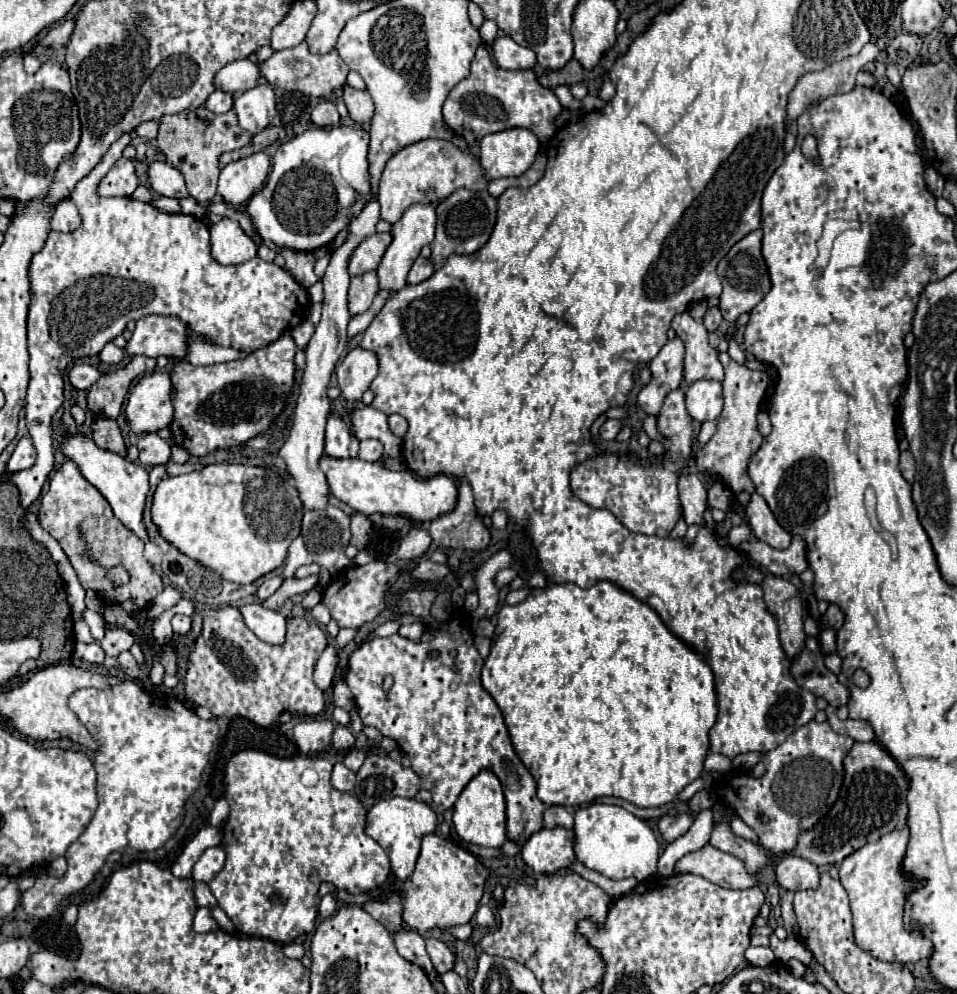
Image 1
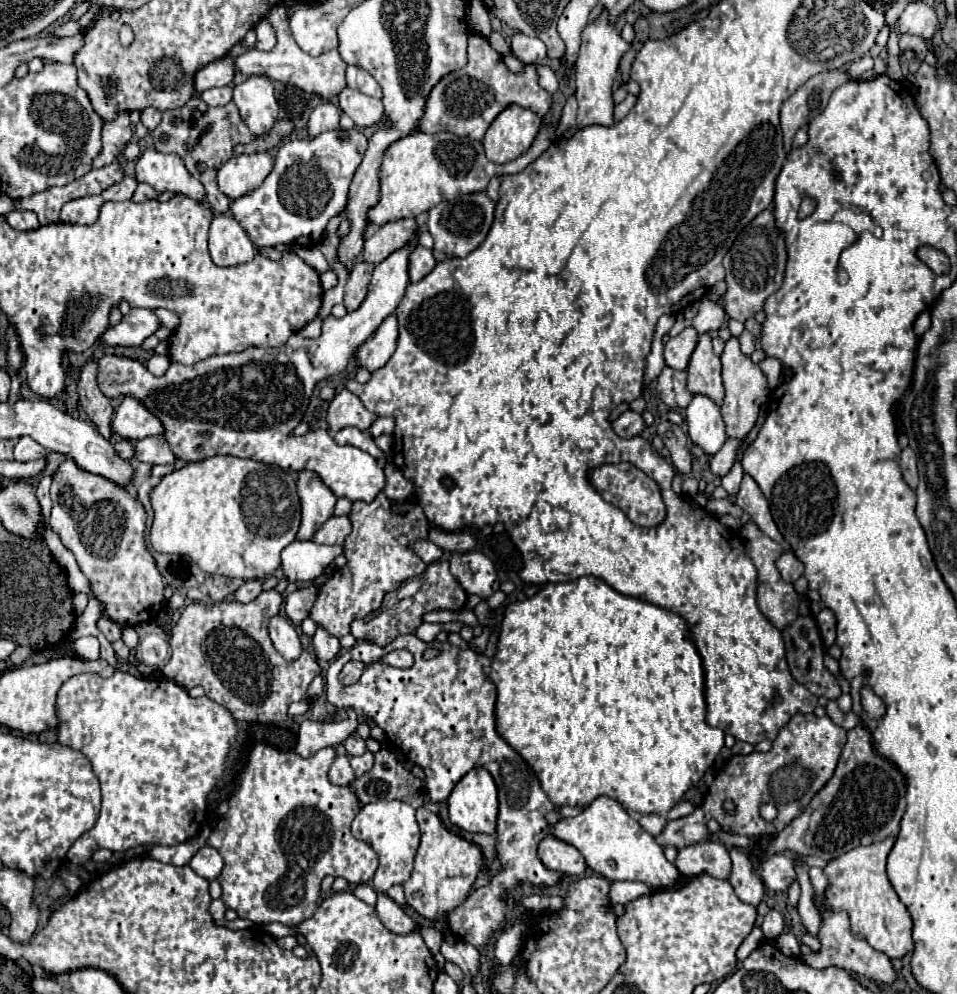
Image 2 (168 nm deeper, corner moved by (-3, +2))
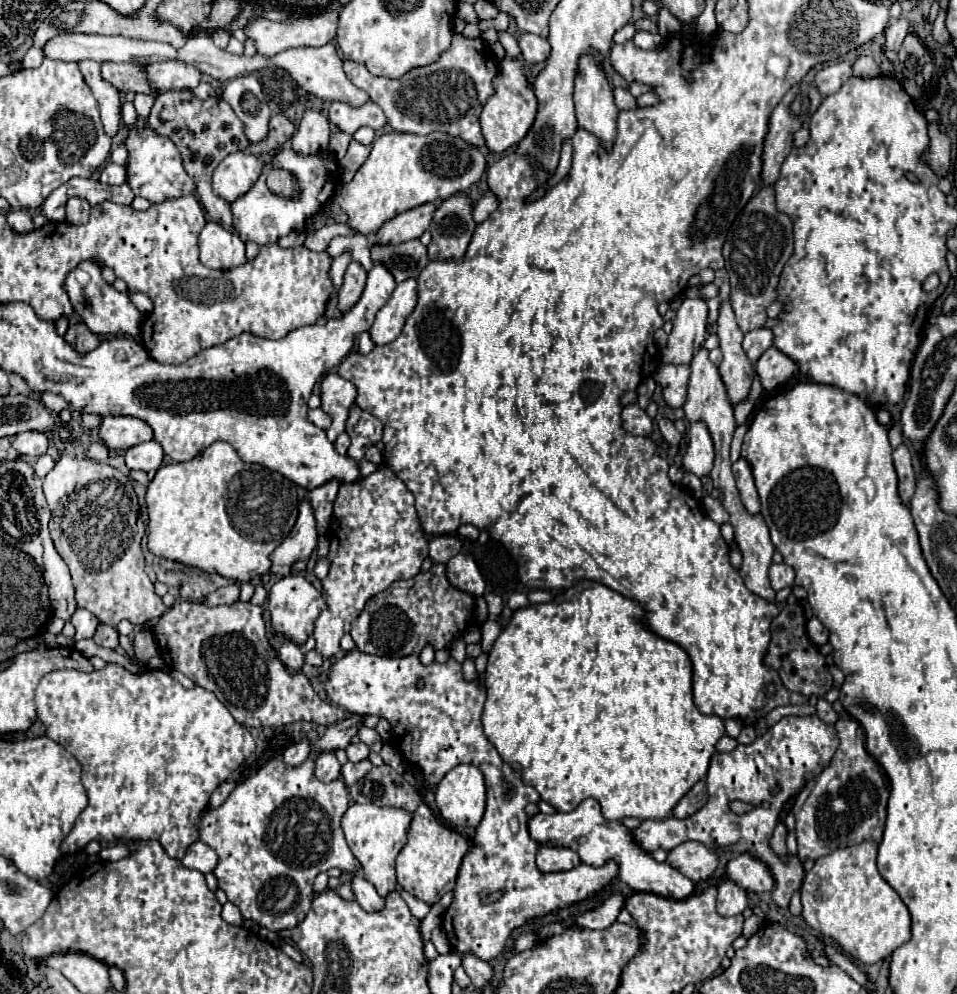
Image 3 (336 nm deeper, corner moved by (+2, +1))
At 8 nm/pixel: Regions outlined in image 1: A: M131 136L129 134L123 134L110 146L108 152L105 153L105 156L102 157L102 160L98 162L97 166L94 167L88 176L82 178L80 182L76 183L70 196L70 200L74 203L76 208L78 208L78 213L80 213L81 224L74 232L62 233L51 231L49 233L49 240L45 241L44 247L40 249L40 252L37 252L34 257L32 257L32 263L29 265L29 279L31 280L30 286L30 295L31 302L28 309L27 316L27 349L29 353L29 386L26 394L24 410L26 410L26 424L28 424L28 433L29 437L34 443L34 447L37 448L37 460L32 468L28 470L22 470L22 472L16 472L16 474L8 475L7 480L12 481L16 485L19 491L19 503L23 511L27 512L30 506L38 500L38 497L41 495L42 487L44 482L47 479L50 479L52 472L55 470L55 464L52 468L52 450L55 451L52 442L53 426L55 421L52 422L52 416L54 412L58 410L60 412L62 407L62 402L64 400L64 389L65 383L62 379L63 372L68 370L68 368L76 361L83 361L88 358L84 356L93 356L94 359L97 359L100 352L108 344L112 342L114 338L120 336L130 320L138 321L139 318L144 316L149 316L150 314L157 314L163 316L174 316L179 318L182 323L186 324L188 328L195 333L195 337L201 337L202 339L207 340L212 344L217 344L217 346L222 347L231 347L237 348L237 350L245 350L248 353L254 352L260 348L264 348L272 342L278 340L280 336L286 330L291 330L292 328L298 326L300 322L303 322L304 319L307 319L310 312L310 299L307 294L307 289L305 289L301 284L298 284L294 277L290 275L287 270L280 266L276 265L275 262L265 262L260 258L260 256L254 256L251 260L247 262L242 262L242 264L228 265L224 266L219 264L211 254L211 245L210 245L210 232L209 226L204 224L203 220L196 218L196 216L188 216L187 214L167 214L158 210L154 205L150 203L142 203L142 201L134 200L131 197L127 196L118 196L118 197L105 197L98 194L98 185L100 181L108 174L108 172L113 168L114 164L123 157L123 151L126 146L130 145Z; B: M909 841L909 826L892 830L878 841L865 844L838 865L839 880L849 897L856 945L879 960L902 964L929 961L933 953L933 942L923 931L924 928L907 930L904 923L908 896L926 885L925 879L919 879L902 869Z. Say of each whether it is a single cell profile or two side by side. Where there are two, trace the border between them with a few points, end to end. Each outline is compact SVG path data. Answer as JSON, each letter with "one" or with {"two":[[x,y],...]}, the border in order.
{"A":"one","B":"one"}

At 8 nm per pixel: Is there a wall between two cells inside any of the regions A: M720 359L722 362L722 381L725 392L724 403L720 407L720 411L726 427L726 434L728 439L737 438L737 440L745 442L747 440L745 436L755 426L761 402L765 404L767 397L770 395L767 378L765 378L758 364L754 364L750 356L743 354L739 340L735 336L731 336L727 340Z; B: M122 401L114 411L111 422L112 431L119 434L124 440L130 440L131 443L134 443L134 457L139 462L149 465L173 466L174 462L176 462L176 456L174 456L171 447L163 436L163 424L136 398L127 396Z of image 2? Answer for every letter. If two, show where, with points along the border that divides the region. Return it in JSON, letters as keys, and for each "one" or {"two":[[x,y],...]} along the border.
{"A":"one","B":{"two":[[162,435],[148,435],[134,443]]}}

